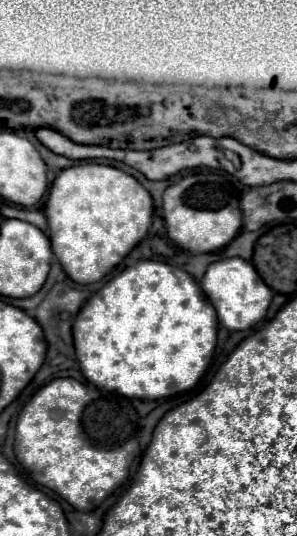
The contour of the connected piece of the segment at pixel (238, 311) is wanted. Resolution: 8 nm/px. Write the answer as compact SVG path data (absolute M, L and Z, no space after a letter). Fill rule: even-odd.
M232 257L232 259L222 259L212 263L200 285L202 291L208 295L210 303L216 307L220 325L224 325L230 331L244 331L256 325L258 321L262 321L274 295L272 289L260 279L252 263L248 263L242 257Z

